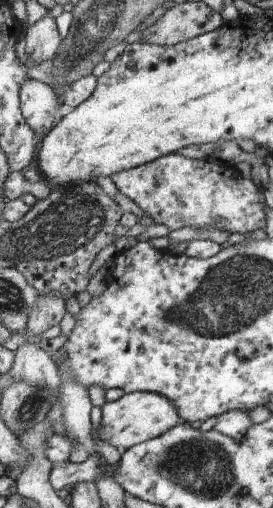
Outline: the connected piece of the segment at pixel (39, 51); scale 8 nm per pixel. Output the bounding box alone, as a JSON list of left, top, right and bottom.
[25,16,61,63]

